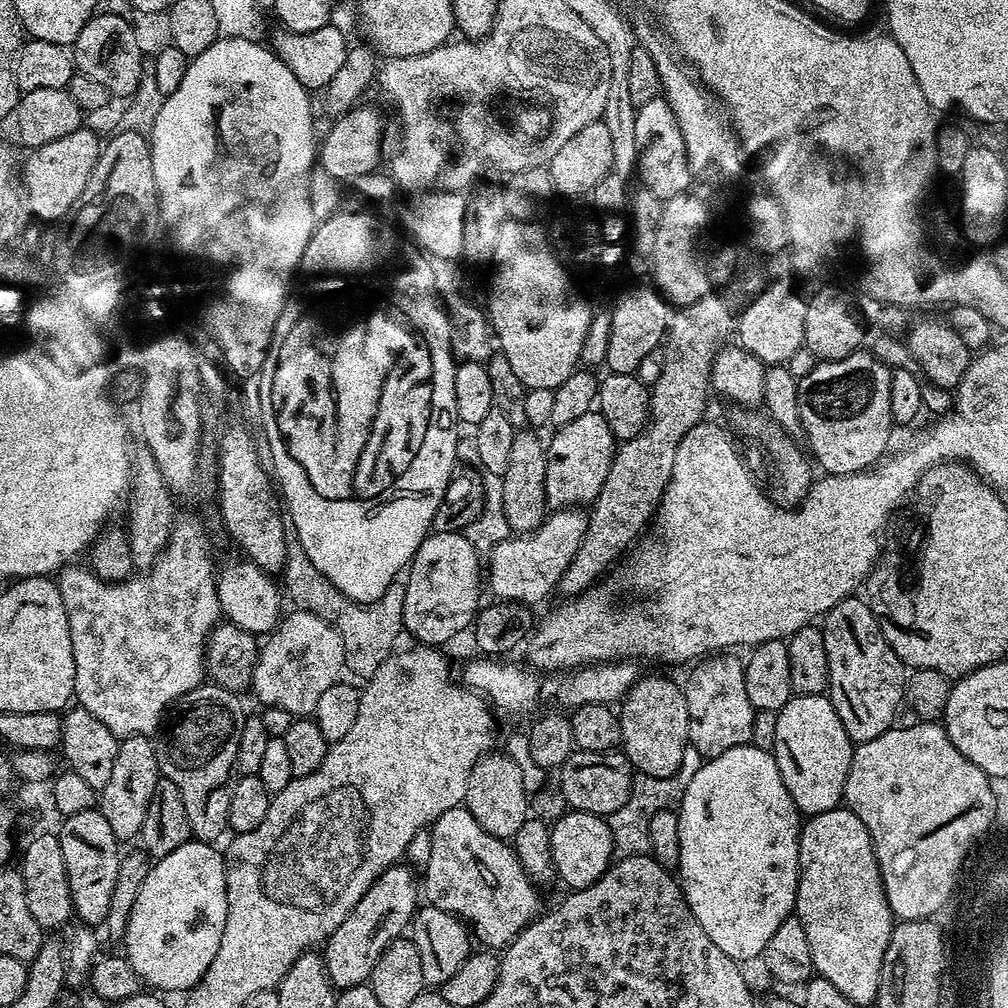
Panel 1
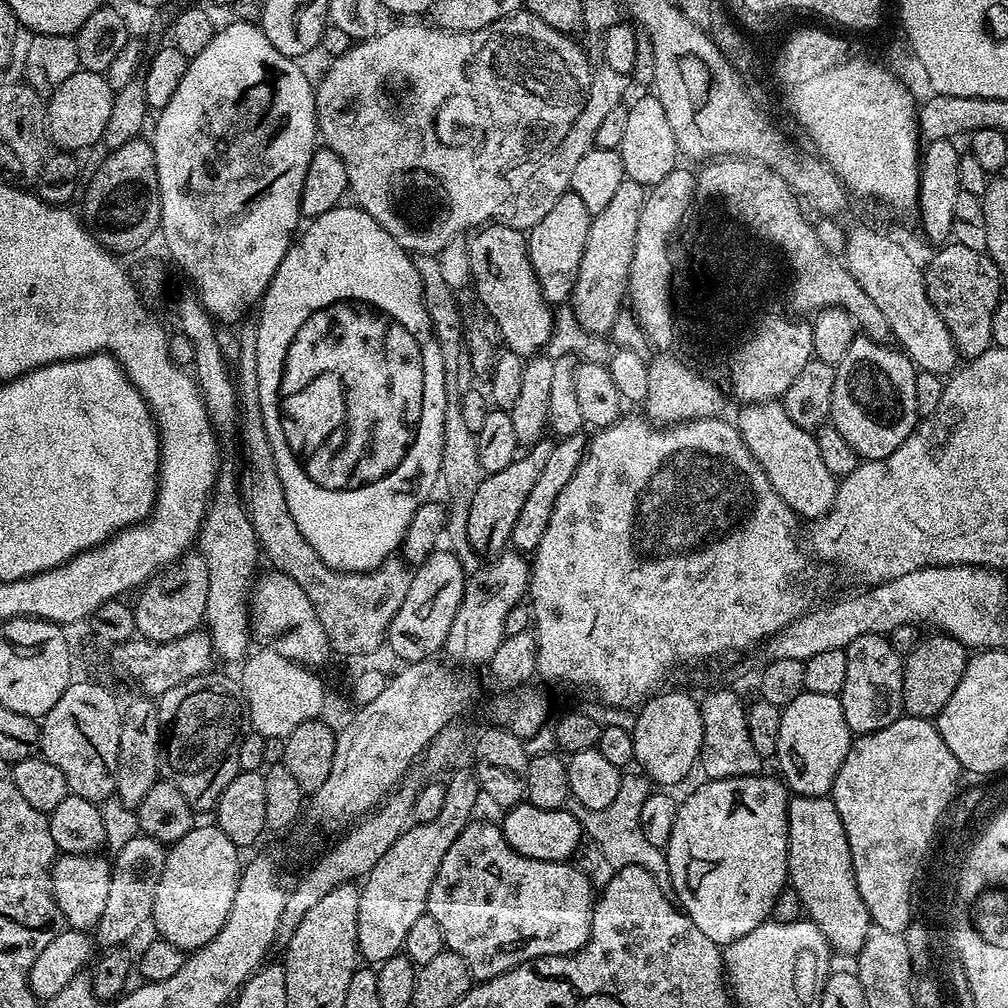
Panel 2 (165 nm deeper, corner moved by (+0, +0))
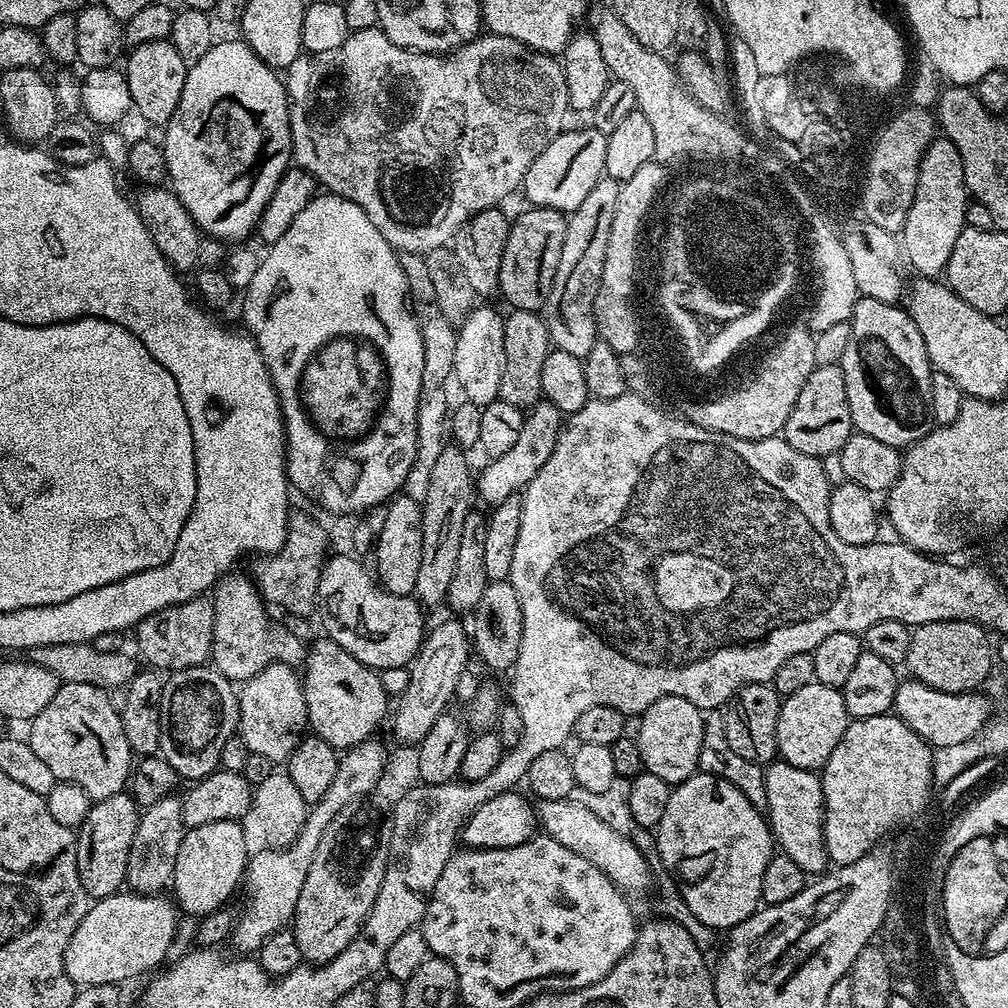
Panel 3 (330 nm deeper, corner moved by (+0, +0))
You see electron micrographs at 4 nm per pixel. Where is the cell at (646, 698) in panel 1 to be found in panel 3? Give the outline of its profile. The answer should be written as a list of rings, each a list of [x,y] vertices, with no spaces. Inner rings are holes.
[[[667,696],[658,698],[658,702],[651,704],[639,720],[638,743],[642,750],[645,772],[658,774],[658,778],[662,778],[673,786],[696,775],[700,767],[700,751],[704,733],[704,716],[701,709],[686,702],[686,698]]]

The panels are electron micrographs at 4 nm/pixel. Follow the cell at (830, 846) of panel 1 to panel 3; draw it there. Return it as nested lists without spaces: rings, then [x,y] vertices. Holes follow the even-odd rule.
[[[777,758],[764,768],[764,777],[768,799],[766,819],[779,851],[794,858],[804,873],[823,873],[830,861],[824,841],[824,791],[820,776],[813,769],[790,766]]]

